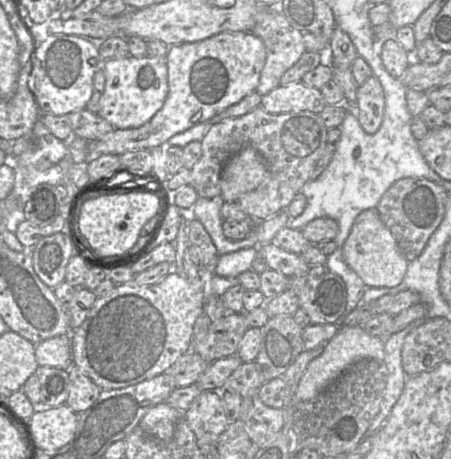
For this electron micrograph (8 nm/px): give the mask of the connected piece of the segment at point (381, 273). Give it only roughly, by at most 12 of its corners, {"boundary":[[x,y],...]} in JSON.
{"boundary":[[376,209],[340,248],[367,287],[395,287],[409,261]]}

